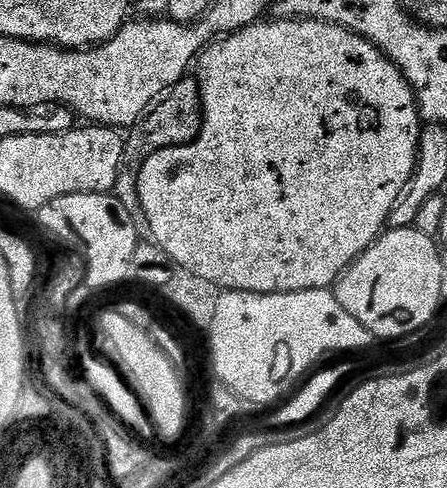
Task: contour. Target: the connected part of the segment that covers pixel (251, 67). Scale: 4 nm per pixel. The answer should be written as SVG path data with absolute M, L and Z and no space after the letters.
M263 19L254 24L223 36L206 46L196 58L196 80L199 87L199 99L202 101L202 129L194 141L182 146L168 147L166 150L156 151L144 163L139 171L139 197L143 204L144 214L147 215L153 244L162 249L171 262L177 268L192 271L192 275L200 275L200 279L208 279L208 283L214 283L221 289L235 293L299 293L300 291L312 291L313 289L330 289L341 277L343 271L351 265L367 247L373 245L382 236L390 220L390 212L393 211L397 201L402 200L406 191L406 184L412 179L414 169L418 166L418 140L423 127L422 115L418 111L418 101L414 98L414 89L406 81L404 74L378 50L366 37L345 29L339 25L330 25L326 21L308 21L305 19Z

